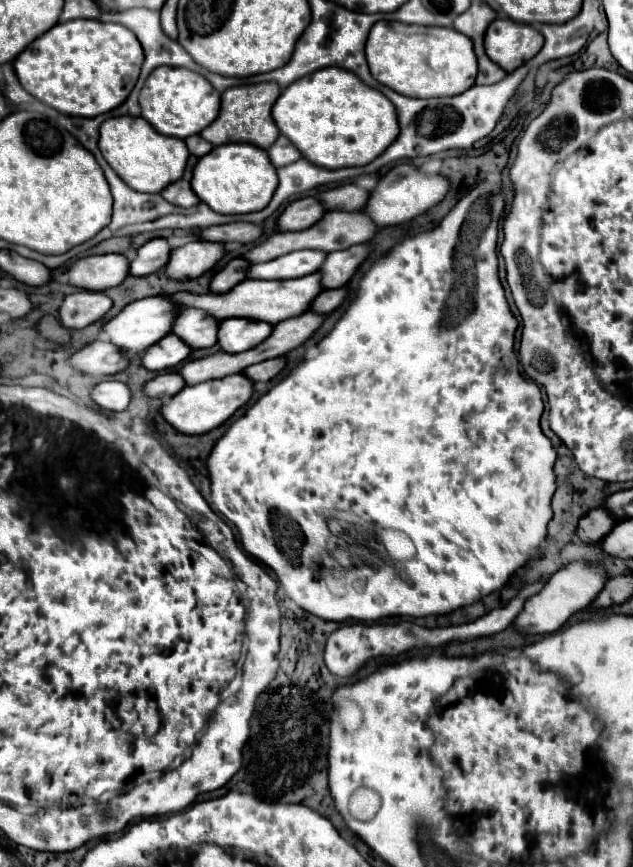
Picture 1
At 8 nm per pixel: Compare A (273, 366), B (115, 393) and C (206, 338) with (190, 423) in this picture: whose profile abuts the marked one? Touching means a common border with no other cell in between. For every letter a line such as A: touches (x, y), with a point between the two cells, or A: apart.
A: touches (249, 378)
B: apart
C: apart

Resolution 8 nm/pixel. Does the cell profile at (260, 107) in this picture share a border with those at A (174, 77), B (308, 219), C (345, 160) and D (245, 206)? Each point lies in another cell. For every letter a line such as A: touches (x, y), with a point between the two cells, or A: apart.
A: touches (216, 117)
B: apart
C: touches (271, 114)
D: touches (244, 142)

